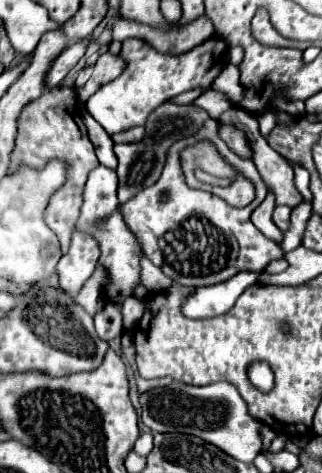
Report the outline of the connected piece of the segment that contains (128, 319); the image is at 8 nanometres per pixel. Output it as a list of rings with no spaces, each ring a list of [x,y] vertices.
[[[136,298],[126,300],[126,302],[124,302],[124,308],[122,308],[124,328],[126,328],[126,330],[128,330],[128,328],[132,328],[132,326],[134,326],[134,322],[140,318],[140,314],[142,314],[142,304],[140,304]]]

